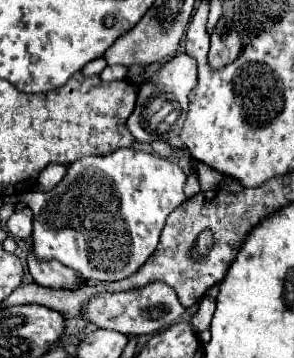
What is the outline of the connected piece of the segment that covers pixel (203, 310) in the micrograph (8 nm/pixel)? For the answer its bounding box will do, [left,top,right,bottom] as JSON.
[190,297,216,333]

